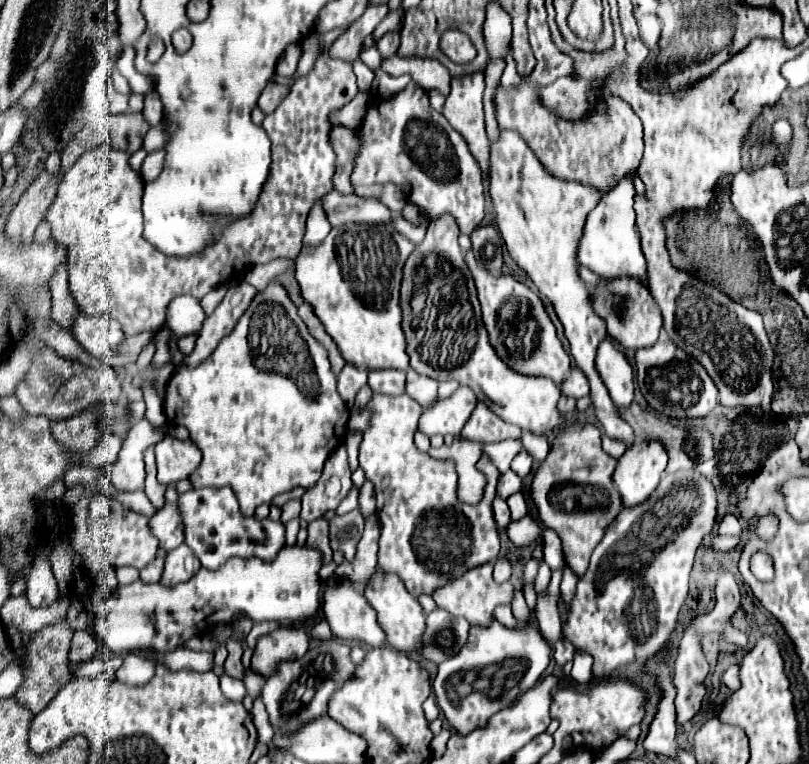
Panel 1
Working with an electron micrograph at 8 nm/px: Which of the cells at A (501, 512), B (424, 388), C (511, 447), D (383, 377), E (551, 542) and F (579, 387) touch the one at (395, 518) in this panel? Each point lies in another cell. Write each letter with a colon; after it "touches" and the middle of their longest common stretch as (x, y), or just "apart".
A: touches (493, 515)
B: touches (414, 400)
C: touches (493, 463)
D: touches (388, 394)
E: apart
F: apart

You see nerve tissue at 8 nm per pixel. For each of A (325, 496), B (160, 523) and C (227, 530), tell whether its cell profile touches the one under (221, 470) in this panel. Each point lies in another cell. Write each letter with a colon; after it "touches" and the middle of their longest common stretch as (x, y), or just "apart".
A: touches (323, 467)
B: apart
C: touches (233, 494)

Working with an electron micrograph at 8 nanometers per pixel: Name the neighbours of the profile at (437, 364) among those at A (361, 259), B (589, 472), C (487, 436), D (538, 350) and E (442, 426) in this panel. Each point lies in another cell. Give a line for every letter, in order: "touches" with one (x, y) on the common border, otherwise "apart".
A: touches (401, 309)
B: touches (561, 427)
C: touches (499, 416)
D: touches (498, 354)
E: touches (471, 390)

